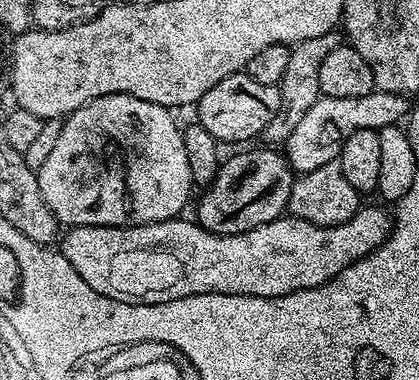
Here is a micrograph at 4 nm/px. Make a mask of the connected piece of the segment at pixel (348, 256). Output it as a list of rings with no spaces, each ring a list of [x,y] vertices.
[[[380,204],[358,209],[357,214],[342,225],[316,225],[292,215],[282,215],[271,223],[263,223],[239,235],[219,235],[207,231],[196,220],[174,219],[131,226],[79,226],[64,230],[59,251],[79,271],[87,287],[95,287],[99,295],[126,301],[132,305],[167,303],[171,299],[200,293],[226,293],[252,297],[278,297],[311,287],[319,287],[337,277],[351,263],[375,251],[393,232],[390,210]]]

